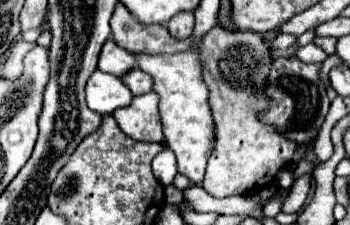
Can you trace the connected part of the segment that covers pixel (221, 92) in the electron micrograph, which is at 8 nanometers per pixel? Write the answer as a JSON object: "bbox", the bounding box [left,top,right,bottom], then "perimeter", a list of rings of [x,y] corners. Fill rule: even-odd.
{"bbox":[201,25,295,197],"perimeter":[[[215,25],[201,41],[201,65],[203,65],[203,79],[211,91],[211,111],[215,117],[217,133],[215,133],[215,149],[209,157],[203,189],[215,197],[229,197],[229,195],[245,195],[255,191],[257,187],[265,187],[275,181],[277,173],[291,163],[295,153],[295,141],[283,139],[275,127],[261,121],[263,111],[271,107],[271,101],[265,95],[267,89],[267,75],[271,71],[273,55],[271,45],[263,39],[263,35],[255,31],[235,31]]]}

